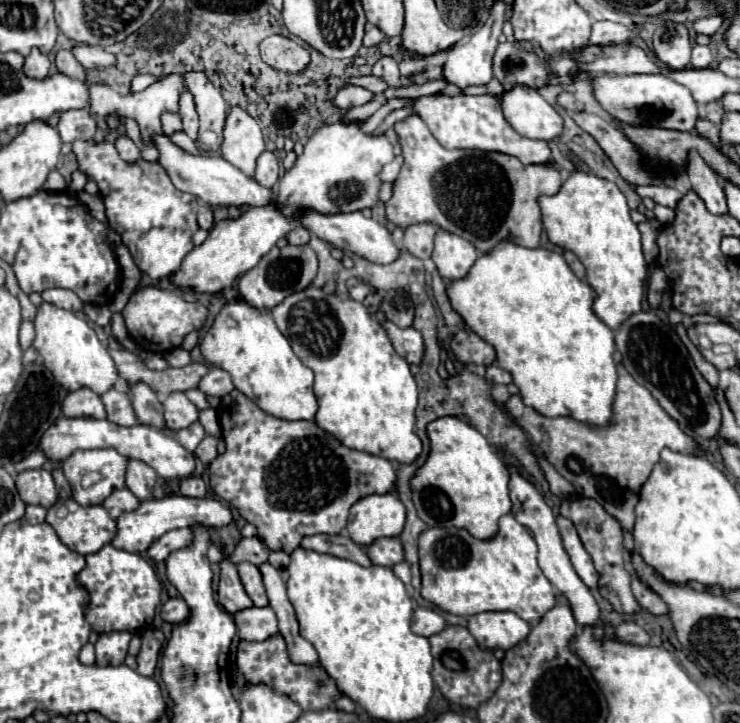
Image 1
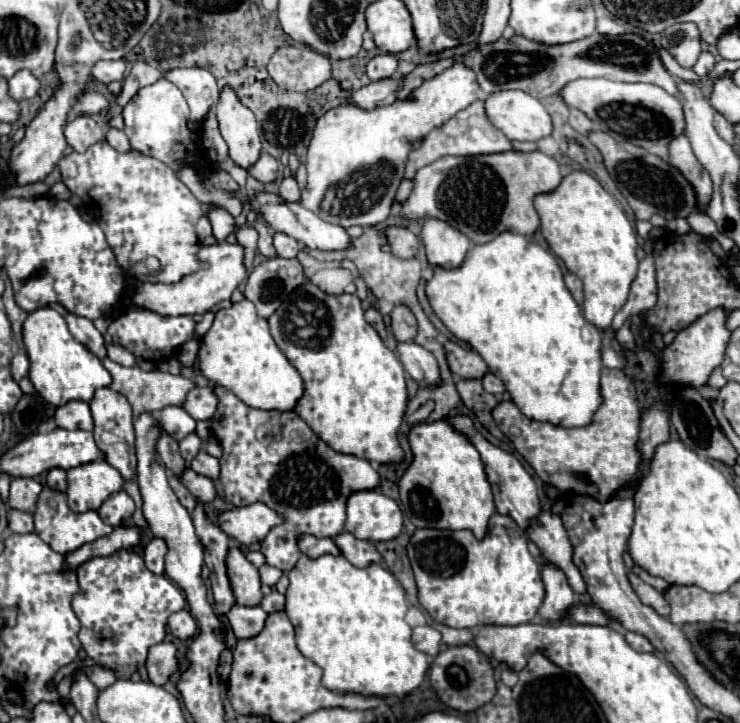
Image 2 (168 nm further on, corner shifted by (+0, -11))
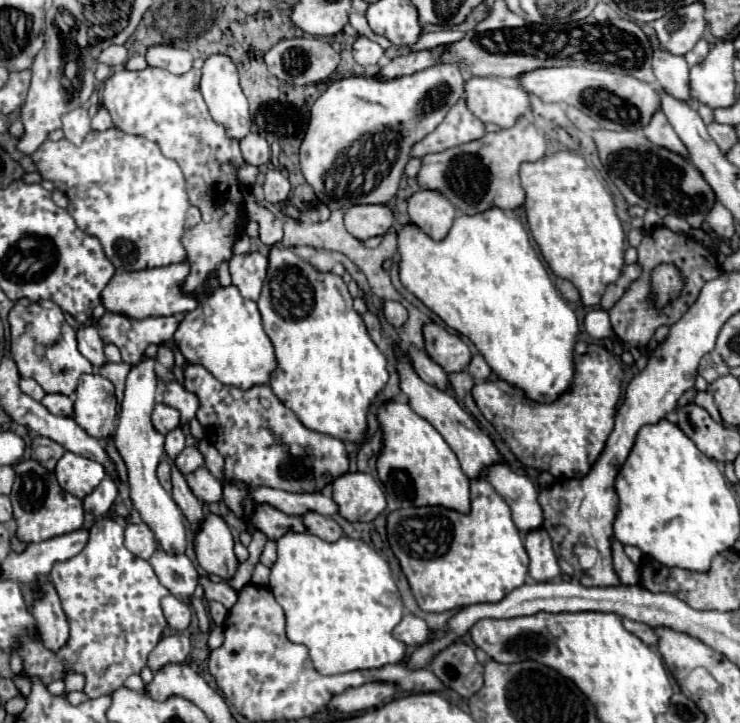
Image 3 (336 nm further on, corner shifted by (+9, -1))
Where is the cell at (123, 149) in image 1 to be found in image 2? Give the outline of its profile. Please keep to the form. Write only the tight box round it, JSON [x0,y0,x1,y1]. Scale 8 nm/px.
[106,129,130,153]

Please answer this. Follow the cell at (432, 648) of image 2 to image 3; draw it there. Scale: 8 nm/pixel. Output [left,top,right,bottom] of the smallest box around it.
[393,615,429,645]

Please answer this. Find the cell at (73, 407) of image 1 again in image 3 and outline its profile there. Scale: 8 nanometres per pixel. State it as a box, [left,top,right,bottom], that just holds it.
[41,395,73,417]

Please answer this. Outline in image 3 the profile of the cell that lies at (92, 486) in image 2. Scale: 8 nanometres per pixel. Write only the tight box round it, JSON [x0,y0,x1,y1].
[55,451,107,499]

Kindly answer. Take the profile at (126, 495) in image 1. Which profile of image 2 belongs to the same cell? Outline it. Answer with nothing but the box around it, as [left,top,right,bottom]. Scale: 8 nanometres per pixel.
[98,491,134,527]

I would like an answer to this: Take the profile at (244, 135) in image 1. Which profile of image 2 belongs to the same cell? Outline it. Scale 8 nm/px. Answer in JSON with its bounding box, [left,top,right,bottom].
[214,87,262,169]

